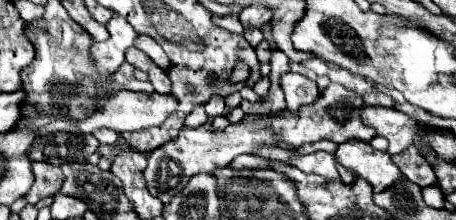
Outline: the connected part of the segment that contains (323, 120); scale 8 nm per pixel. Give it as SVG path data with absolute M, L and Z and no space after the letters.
M329 84L327 92L323 92L323 96L315 104L299 108L299 114L291 114L289 110L285 110L283 114L269 116L269 118L245 116L239 124L229 124L221 134L213 134L205 126L181 128L175 140L163 144L161 148L155 148L155 152L149 154L147 168L143 170L147 190L153 196L165 194L165 202L169 202L175 194L179 194L187 186L187 180L191 176L199 172L213 172L215 168L223 168L231 164L235 156L253 152L253 148L257 146L277 146L283 142L299 148L305 142L317 142L323 138L335 144L343 144L347 140L371 142L377 136L377 132L363 124L359 116L359 108L363 106L365 102L357 92L347 90L341 84Z

